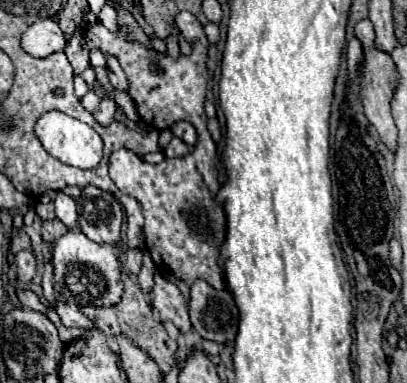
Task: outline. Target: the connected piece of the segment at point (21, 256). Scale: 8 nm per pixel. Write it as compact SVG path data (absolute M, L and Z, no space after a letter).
M20 250L16 254L16 266L18 266L18 280L28 284L36 274L36 258L30 250Z

